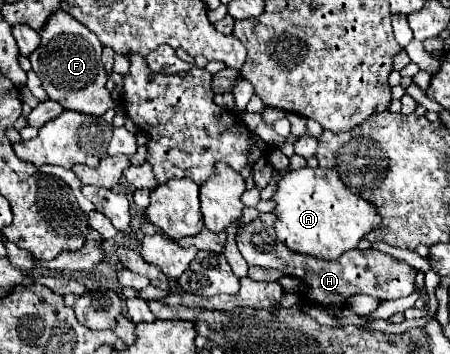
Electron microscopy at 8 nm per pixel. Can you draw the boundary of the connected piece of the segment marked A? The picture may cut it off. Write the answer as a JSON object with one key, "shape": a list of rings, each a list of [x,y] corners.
{"shape":[[[304,167],[298,171],[290,171],[286,173],[280,183],[278,183],[278,193],[274,195],[276,201],[276,209],[274,213],[278,215],[278,221],[274,225],[278,239],[294,253],[304,253],[304,255],[312,255],[318,259],[326,259],[326,261],[334,261],[338,259],[342,253],[358,247],[358,243],[362,241],[362,237],[370,231],[374,231],[376,227],[382,225],[382,217],[378,215],[378,211],[372,209],[372,205],[368,201],[364,201],[362,197],[354,195],[338,177],[338,173],[334,169],[322,169],[322,167]]]}

